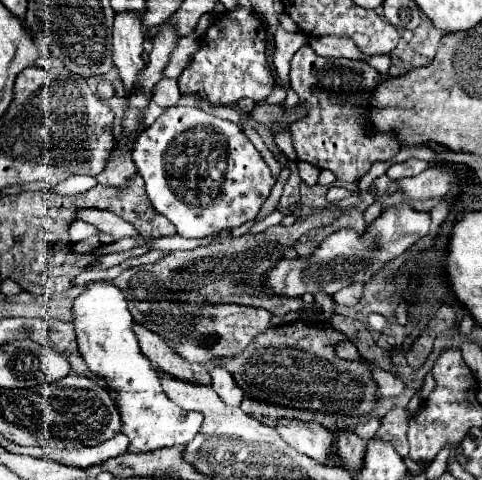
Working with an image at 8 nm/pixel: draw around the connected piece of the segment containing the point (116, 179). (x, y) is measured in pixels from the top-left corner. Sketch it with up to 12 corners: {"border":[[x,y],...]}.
{"border":[[121,144],[111,154],[99,184],[125,188],[137,174]]}

